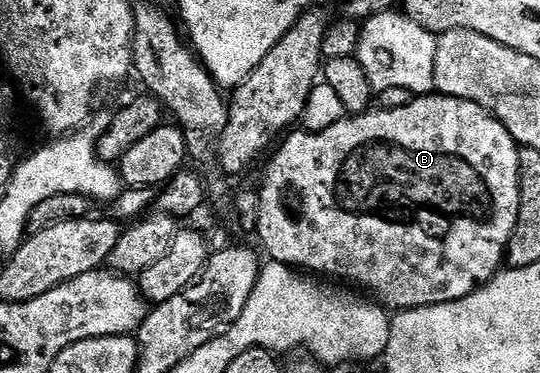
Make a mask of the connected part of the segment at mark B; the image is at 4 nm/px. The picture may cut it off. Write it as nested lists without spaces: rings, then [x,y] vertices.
[[[432,94],[412,99],[411,103],[402,104],[399,108],[368,110],[362,114],[352,115],[350,118],[344,118],[333,126],[329,126],[329,130],[324,132],[308,134],[302,130],[295,131],[292,131],[274,149],[275,157],[267,164],[267,177],[263,180],[263,188],[258,189],[257,237],[259,236],[264,250],[271,255],[268,257],[274,263],[288,264],[290,268],[306,270],[311,274],[324,272],[327,276],[336,276],[339,279],[336,281],[346,282],[370,294],[384,308],[399,312],[449,304],[466,296],[472,296],[504,267],[507,247],[519,217],[519,153],[521,148],[515,143],[509,130],[505,130],[501,121],[495,119],[481,106],[468,100],[453,100]]]

